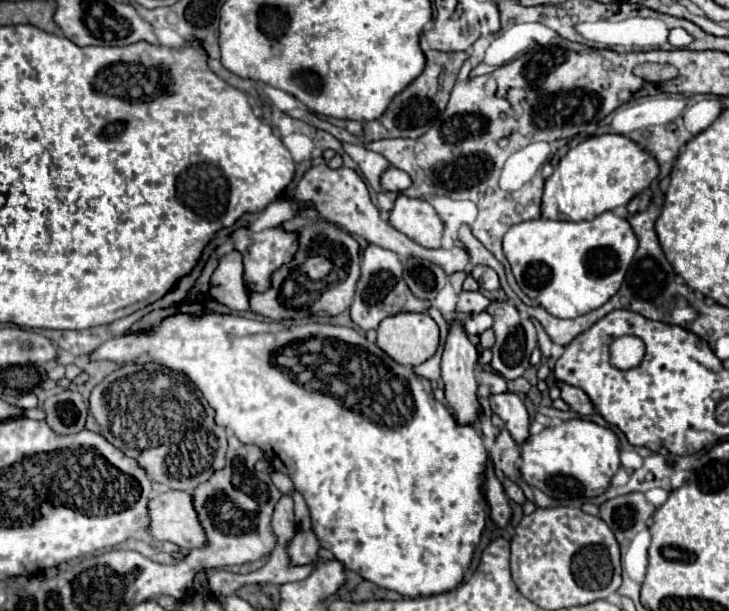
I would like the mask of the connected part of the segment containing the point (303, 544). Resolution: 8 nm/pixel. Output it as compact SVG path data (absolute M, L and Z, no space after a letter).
M298 528L296 536L288 544L288 554L294 564L306 564L312 560L318 562L318 548L320 548L320 544L318 544L314 532L304 532Z

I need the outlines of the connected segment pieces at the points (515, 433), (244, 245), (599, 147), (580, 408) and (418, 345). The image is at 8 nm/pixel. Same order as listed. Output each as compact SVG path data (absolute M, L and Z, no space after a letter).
M492 394L490 408L494 414L498 414L504 420L506 428L510 430L512 438L518 444L522 444L528 438L528 412L524 408L524 402L518 396Z
M238 226L232 234L230 240L234 244L234 250L238 250L242 254L242 264L244 264L244 286L248 296L258 292L266 292L272 286L272 274L294 260L294 254L298 252L298 232L288 232L282 226L276 228L266 228L262 232L252 232L248 226Z
M620 134L592 136L580 142L576 148L568 150L568 154L554 168L554 174L546 180L544 196L542 196L542 216L550 220L574 220L574 222L592 220L606 210L626 206L638 192L646 190L656 176L658 176L658 162L654 160L654 156L650 156L630 138Z
M556 380L556 386L560 388L560 398L562 398L574 412L578 412L580 416L586 416L586 414L592 414L592 412L594 412L594 408L592 408L588 396L586 396L580 388L570 386L570 384L562 382L562 380Z
M398 314L382 320L378 348L402 366L418 366L438 348L438 326L426 314Z

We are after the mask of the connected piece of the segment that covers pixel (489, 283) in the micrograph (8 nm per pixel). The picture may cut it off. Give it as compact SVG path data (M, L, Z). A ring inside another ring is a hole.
M474 266L470 274L480 284L480 288L484 288L484 290L498 290L500 288L496 272L488 266Z

